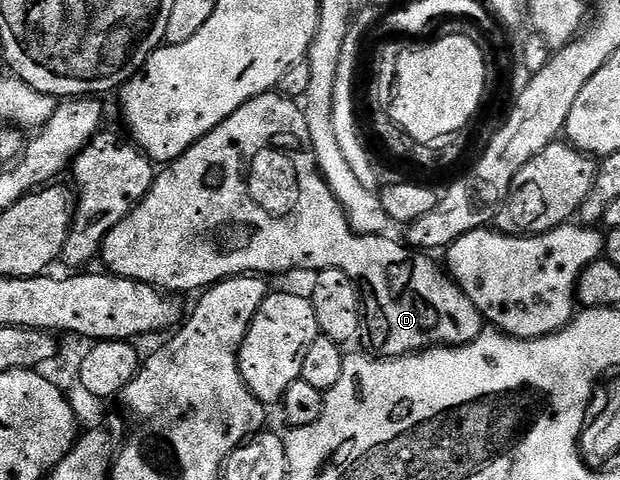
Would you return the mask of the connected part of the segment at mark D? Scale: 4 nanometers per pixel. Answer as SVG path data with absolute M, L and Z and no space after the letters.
M276 91L263 93L250 99L242 107L238 107L238 111L234 111L234 115L230 115L222 123L218 123L218 127L214 127L214 131L210 131L205 137L194 142L177 161L167 162L157 172L150 191L140 200L139 205L132 210L130 215L126 215L126 219L122 219L108 232L102 250L102 261L109 265L107 268L115 276L154 285L157 289L167 291L172 295L192 292L195 294L197 291L207 289L209 285L217 285L219 281L225 281L227 277L288 273L291 269L346 271L346 275L350 275L350 279L354 279L360 287L364 312L362 329L366 337L368 333L368 341L372 344L373 349L371 352L381 358L404 357L408 353L419 353L433 347L469 345L471 341L478 339L480 333L485 332L486 322L478 311L478 307L474 307L474 303L470 303L470 299L456 286L451 276L441 266L440 270L428 257L431 256L427 252L413 251L404 243L399 245L392 235L366 235L352 230L352 225L348 222L344 209L330 191L330 187L324 182L320 170L316 168L316 156L310 143L310 131L306 128L306 115L303 108L293 98L285 97Z

